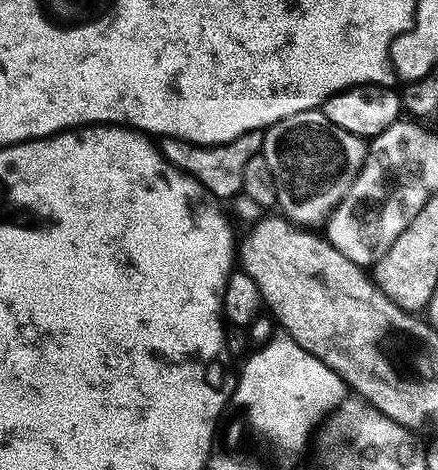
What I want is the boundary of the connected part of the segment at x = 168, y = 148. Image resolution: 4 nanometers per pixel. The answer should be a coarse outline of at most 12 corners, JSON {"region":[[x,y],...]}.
{"region":[[264,131],[226,144],[159,147],[218,201],[236,197]]}

